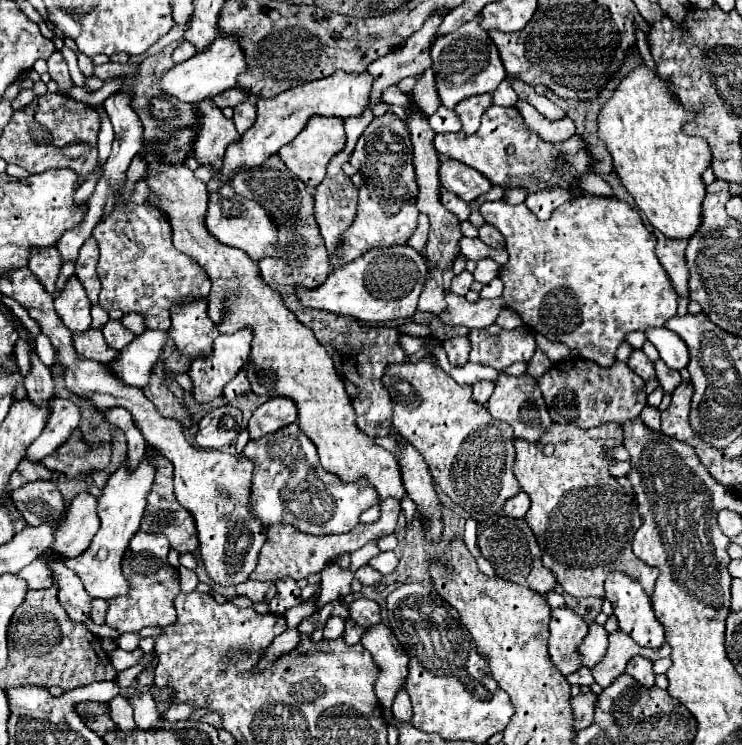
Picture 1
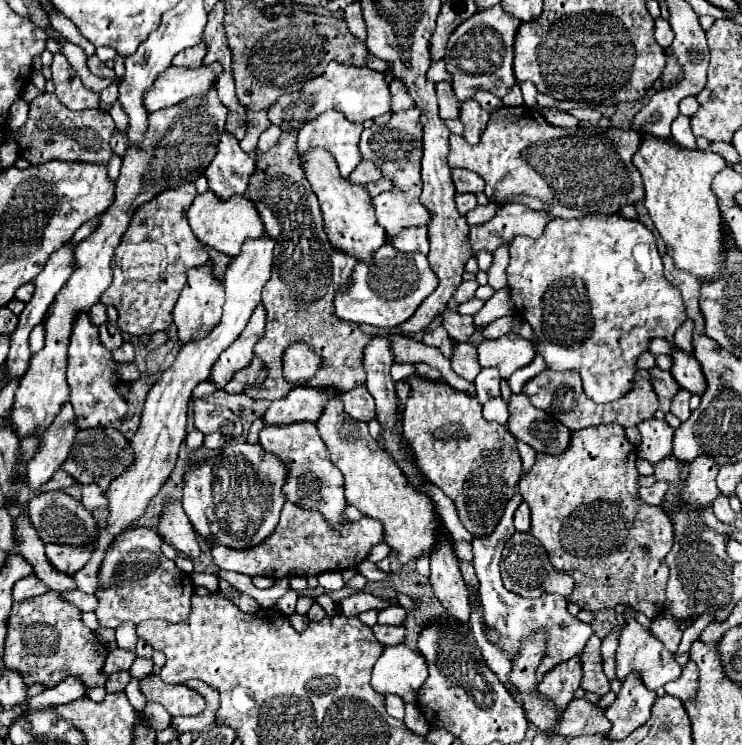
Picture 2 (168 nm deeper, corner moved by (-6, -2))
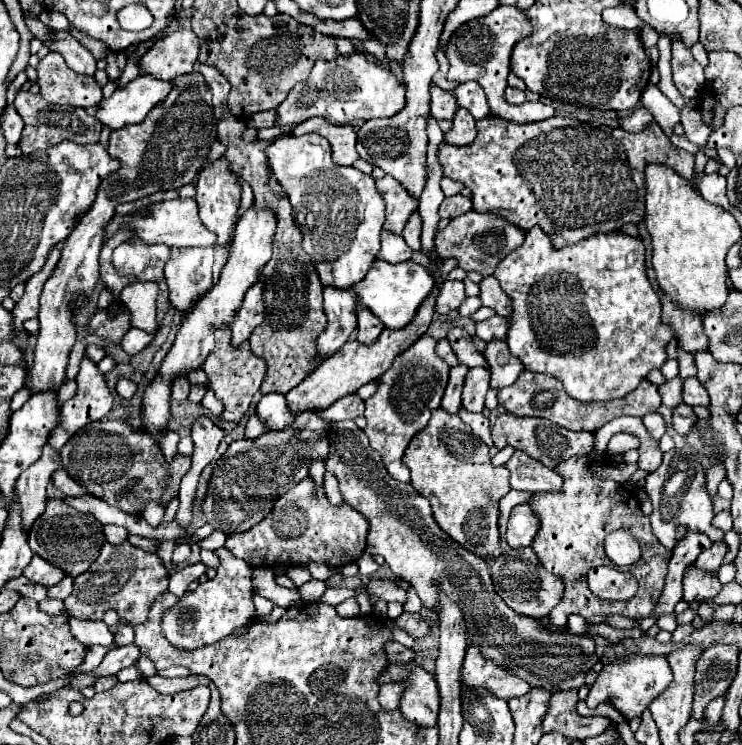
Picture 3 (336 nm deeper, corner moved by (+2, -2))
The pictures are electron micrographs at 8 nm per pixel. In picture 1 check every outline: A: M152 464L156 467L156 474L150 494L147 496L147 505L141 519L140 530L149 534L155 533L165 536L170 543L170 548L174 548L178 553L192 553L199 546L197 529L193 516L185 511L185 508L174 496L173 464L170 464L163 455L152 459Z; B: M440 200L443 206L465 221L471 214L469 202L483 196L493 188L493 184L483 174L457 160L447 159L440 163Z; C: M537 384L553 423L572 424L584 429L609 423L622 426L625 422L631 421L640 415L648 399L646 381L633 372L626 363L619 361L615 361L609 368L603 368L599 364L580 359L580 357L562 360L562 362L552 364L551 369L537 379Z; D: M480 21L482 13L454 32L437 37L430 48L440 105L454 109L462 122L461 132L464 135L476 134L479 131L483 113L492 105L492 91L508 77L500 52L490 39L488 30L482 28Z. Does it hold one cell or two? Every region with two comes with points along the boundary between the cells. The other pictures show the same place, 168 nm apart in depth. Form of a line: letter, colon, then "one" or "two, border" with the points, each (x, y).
A: one
B: two, border (442, 187), (453, 191), (468, 203)
C: one
D: two, border (491, 93), (485, 92), (469, 95), (454, 109)

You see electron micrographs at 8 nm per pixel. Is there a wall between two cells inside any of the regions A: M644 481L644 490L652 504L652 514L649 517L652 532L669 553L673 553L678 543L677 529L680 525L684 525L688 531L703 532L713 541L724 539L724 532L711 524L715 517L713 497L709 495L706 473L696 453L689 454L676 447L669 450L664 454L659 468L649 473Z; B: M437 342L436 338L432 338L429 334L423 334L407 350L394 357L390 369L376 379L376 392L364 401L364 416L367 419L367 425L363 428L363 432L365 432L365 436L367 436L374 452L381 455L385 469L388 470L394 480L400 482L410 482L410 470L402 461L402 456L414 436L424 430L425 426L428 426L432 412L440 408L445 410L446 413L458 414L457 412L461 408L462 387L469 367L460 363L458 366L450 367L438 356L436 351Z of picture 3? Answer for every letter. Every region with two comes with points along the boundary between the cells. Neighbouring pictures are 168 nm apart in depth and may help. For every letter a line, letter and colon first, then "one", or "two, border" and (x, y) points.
A: one
B: two, border (451, 367), (443, 395), (440, 399), (440, 407)

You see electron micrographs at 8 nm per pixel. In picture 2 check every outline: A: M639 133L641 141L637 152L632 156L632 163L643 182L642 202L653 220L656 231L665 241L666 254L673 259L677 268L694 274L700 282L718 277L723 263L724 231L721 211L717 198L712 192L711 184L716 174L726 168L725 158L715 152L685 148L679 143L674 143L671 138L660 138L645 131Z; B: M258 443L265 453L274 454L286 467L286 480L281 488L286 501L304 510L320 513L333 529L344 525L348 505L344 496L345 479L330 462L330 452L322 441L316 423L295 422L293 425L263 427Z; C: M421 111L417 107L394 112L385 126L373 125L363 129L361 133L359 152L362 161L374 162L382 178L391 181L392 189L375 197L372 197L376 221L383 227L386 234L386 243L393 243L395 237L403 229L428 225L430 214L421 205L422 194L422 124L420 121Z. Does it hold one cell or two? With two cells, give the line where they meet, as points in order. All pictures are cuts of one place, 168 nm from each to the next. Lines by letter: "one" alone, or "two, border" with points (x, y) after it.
A: one
B: one
C: one

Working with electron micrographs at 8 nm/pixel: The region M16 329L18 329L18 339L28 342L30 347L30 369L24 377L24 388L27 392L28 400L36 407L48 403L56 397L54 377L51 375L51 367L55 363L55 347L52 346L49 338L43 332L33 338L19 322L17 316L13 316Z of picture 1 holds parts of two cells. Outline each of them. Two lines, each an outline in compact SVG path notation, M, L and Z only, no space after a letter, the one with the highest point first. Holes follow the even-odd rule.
M13 316L16 329L18 329L18 339L28 342L30 347L30 369L26 377L24 377L24 388L27 392L28 400L36 407L48 403L53 397L56 397L54 386L54 377L51 375L51 369L47 368L36 355L35 338L21 326L17 316Z
M43 332L37 334L34 342L36 343L36 355L39 355L41 362L43 362L47 368L51 369L55 363L55 347L52 346L49 338L47 338Z

